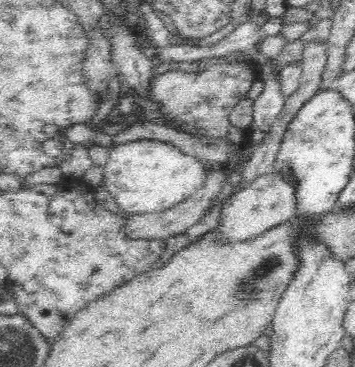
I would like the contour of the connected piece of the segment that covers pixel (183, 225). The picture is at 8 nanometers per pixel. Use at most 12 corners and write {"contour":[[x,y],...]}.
{"contour":[[210,168],[203,186],[164,211],[126,214],[125,235],[184,235],[207,214],[226,183]]}

